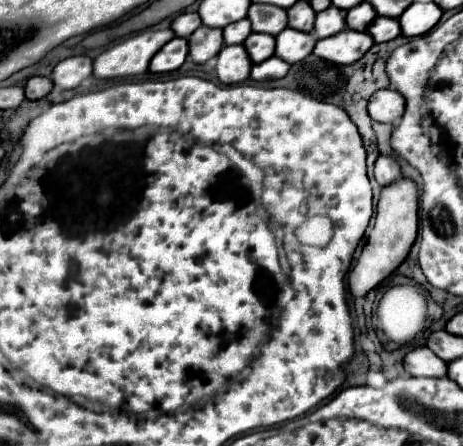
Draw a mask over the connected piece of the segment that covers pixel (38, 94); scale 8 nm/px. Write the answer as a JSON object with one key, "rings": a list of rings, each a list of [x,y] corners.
{"rings":[[[31,77],[25,83],[25,97],[31,101],[37,101],[45,97],[53,89],[53,81],[49,77]]]}

